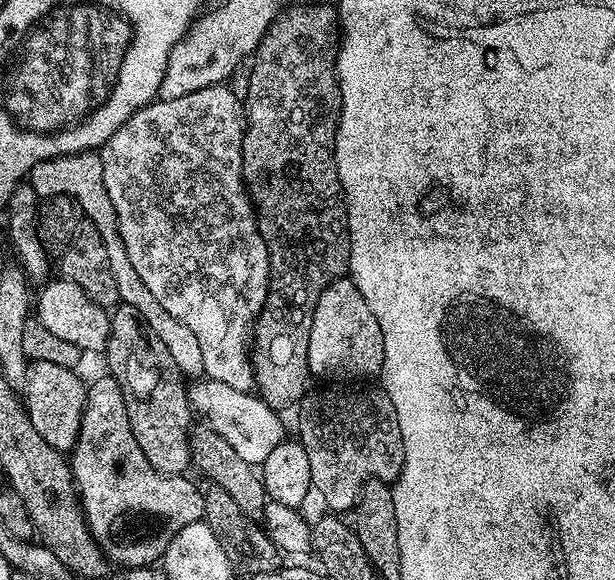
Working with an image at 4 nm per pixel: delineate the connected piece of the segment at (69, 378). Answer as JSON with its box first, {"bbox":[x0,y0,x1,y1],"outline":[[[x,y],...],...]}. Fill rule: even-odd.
{"bbox":[21,361,87,452],"outline":[[[49,361],[28,362],[27,384],[21,392],[21,398],[33,429],[37,429],[37,433],[41,433],[41,437],[49,441],[53,449],[70,452],[79,436],[83,407],[87,403],[87,387],[74,370],[52,365]]]}

